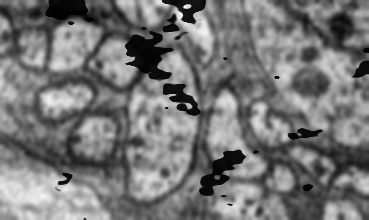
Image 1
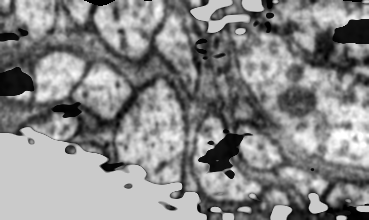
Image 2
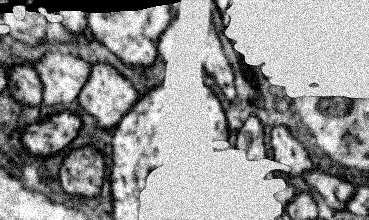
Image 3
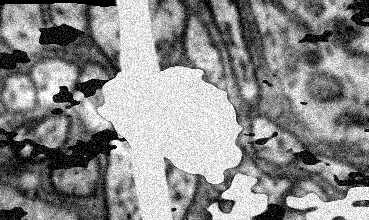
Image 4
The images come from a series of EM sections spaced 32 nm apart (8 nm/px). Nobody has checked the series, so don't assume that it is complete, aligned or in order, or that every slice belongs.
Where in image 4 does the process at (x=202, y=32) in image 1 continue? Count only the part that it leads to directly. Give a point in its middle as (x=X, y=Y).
(x=204, y=55)

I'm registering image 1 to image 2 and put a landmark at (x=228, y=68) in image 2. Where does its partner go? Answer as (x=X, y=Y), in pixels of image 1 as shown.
(x=243, y=48)

